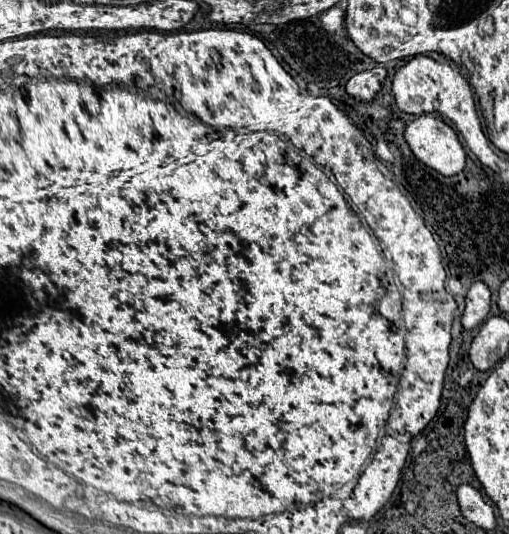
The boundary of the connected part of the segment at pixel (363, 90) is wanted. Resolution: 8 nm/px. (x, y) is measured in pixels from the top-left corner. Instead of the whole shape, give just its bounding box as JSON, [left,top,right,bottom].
[346,67,386,103]

